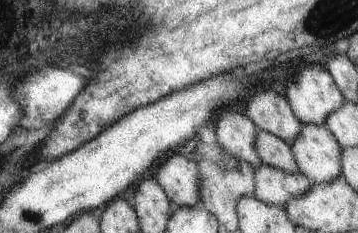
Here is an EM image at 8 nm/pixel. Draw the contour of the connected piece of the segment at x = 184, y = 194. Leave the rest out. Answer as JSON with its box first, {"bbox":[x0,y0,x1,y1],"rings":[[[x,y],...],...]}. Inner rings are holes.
{"bbox":[154,154,199,207],"rings":[[[171,154],[155,171],[154,182],[174,207],[193,207],[199,204],[198,167],[183,155]]]}

